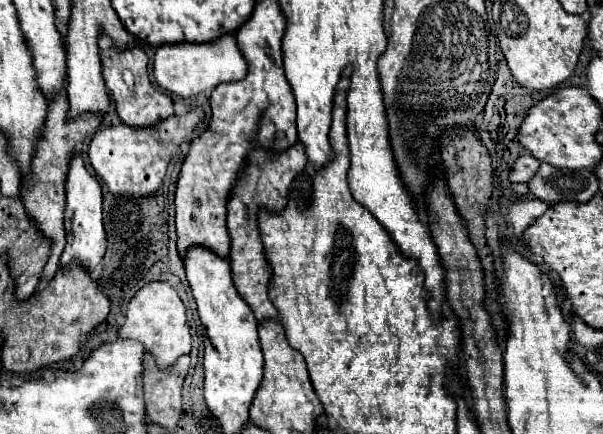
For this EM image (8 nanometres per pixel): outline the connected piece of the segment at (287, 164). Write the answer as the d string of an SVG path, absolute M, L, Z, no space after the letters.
M296 143L284 153L266 153L266 151L252 151L248 157L248 167L240 175L240 181L236 183L232 197L228 201L228 231L232 237L232 277L238 293L244 297L244 301L252 307L258 321L262 319L276 319L278 311L268 301L268 287L272 277L272 267L266 259L266 251L260 239L258 229L258 213L270 211L270 213L282 213L288 203L288 191L292 179L306 167L306 153L302 143Z

